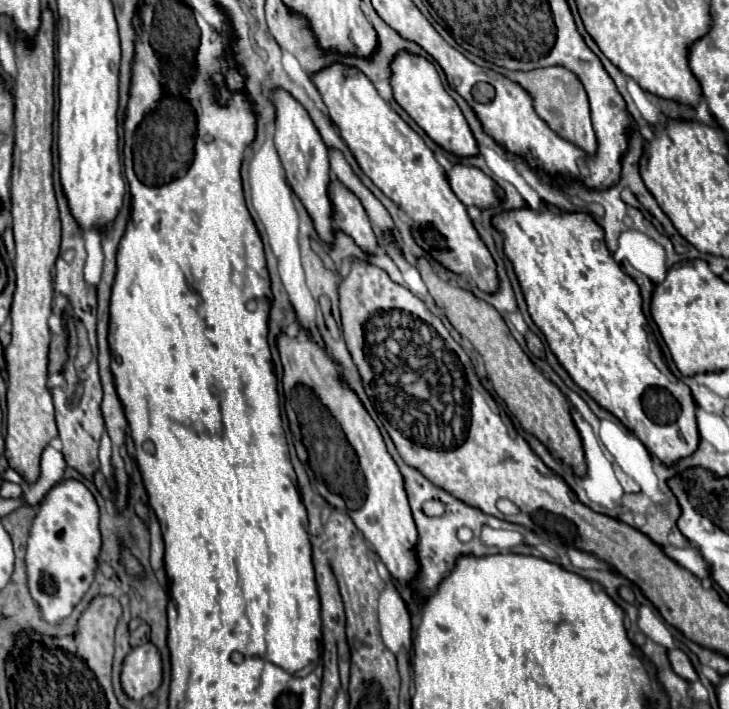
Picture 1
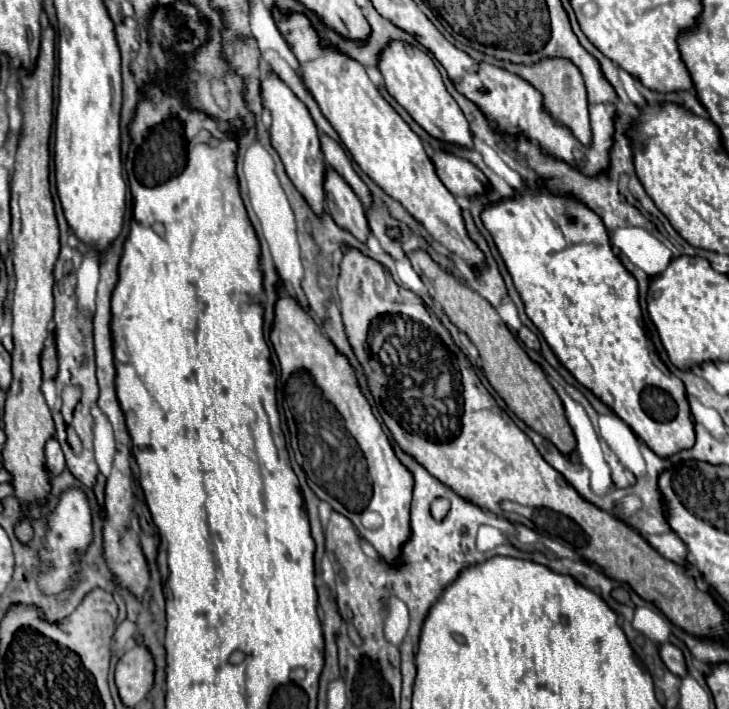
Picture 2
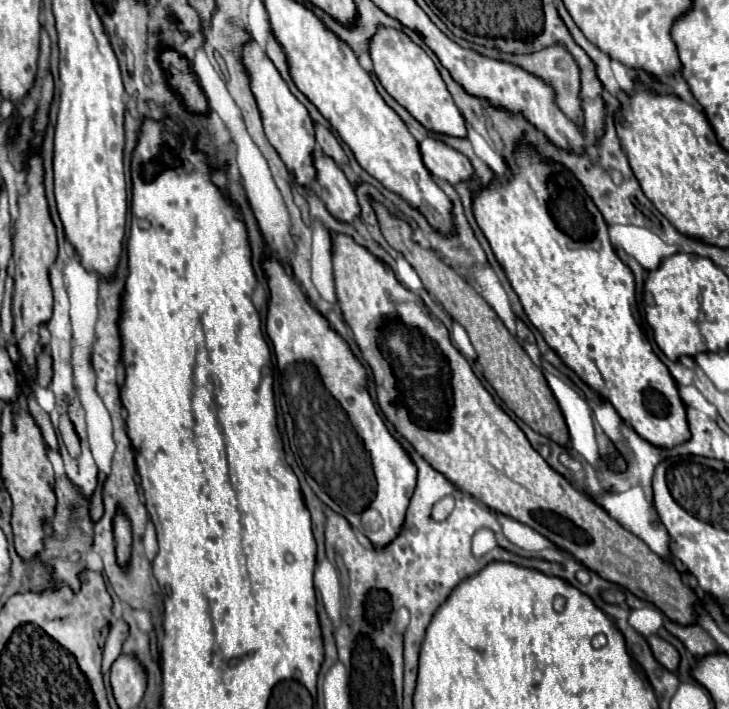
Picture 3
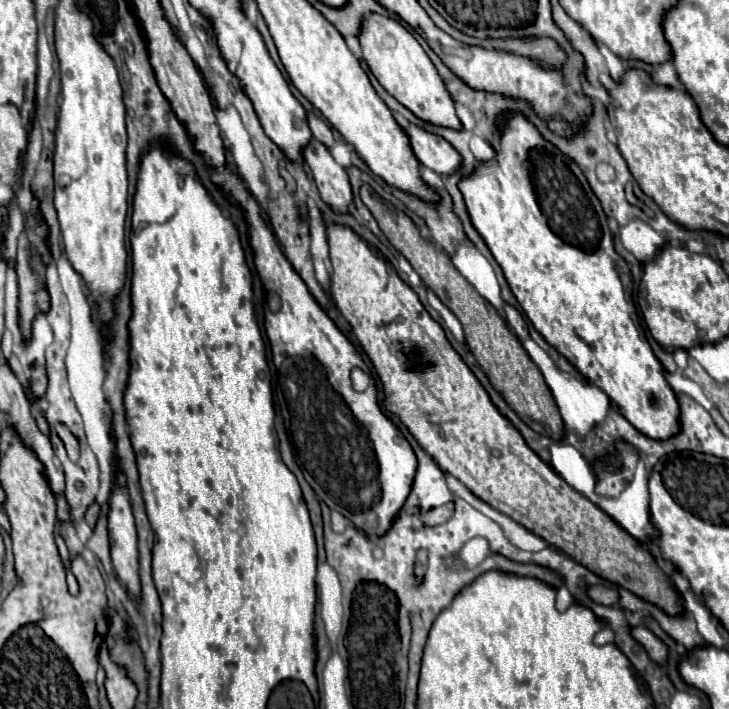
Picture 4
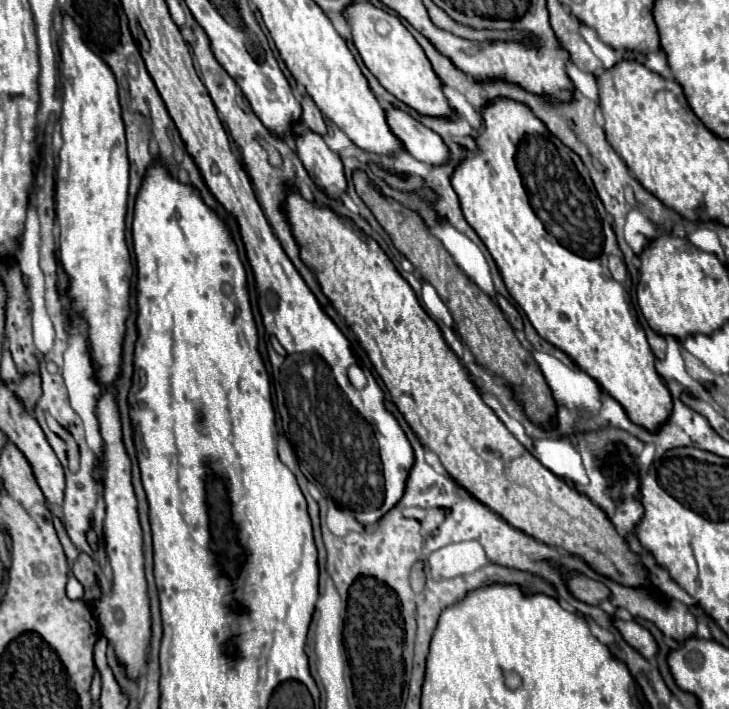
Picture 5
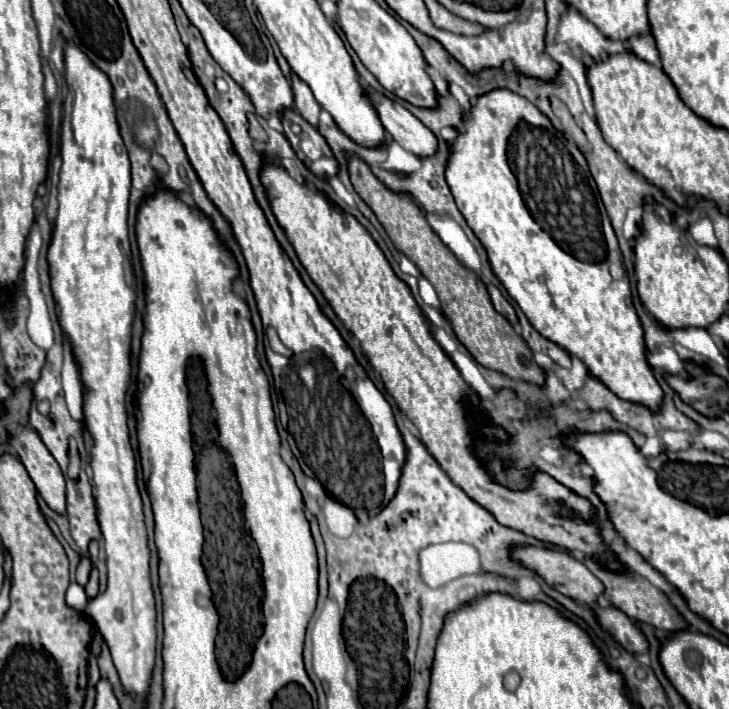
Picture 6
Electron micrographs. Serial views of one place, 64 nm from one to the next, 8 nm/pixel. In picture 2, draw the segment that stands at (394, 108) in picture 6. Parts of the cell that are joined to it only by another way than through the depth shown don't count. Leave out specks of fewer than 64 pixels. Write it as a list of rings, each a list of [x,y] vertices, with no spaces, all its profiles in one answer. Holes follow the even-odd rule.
[[[436,150],[434,154],[430,154],[430,160],[436,168],[438,178],[452,194],[468,198],[484,190],[486,176],[472,162],[444,150]]]

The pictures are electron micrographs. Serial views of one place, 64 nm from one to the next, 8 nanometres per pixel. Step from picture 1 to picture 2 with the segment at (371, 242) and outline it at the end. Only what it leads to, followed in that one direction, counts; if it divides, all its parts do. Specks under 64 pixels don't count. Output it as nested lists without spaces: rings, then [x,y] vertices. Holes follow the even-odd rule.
[[[328,166],[324,172],[324,204],[340,228],[346,228],[358,240],[366,240],[370,230],[364,216],[364,204],[360,204],[360,198],[352,188],[348,188],[348,184]]]

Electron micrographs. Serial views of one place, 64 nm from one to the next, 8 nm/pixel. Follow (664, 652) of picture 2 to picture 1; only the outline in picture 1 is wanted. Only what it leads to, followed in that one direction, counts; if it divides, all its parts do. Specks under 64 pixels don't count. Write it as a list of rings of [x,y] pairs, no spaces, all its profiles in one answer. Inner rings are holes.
[[[678,648],[668,650],[668,660],[670,660],[670,664],[672,664],[672,670],[674,670],[678,676],[682,676],[684,680],[688,680],[688,682],[698,680],[698,676],[696,676],[696,672],[694,672],[688,656],[686,656],[682,650],[678,650]]]

